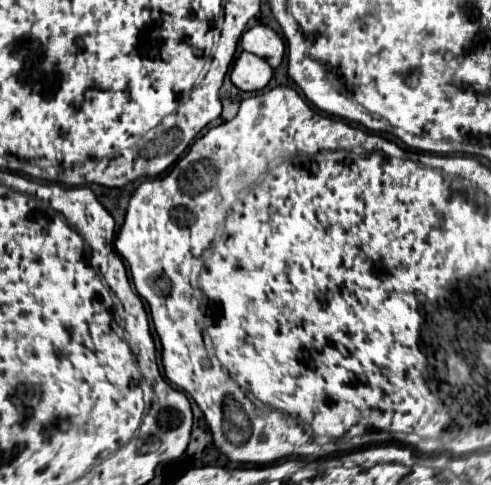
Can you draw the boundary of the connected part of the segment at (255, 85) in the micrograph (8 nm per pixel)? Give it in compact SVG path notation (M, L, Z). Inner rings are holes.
M241 53L231 69L231 81L241 91L261 91L273 77L273 69L269 63L257 55Z

